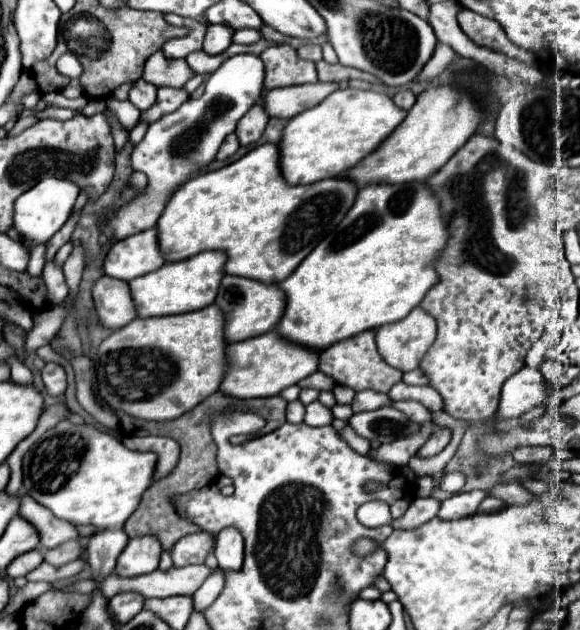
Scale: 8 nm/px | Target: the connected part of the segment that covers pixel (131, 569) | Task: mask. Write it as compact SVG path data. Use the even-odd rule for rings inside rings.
M153 535L133 537L133 539L129 539L123 553L119 555L115 573L123 575L123 577L151 573L157 569L161 553L163 553L163 547L157 541L157 537L153 537Z

